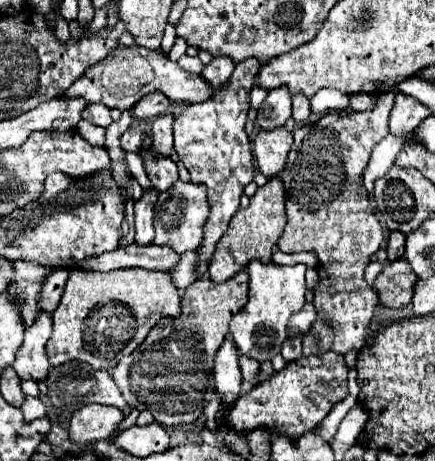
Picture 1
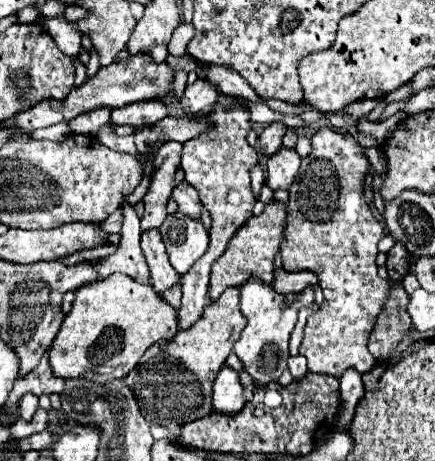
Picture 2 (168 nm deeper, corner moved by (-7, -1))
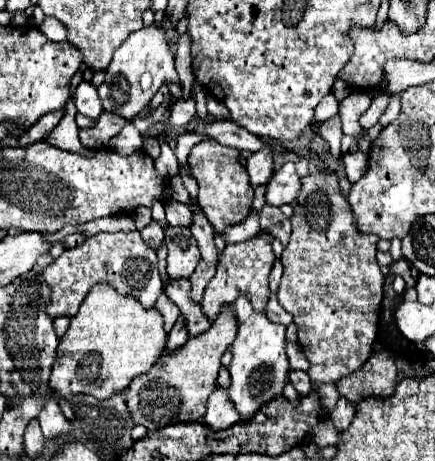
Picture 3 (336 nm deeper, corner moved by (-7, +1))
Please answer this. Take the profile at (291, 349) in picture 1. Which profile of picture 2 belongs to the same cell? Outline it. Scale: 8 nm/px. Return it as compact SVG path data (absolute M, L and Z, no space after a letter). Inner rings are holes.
M294 356L294 358L290 358L290 360L288 360L288 370L290 370L290 374L292 374L292 378L294 378L294 380L304 378L304 376L306 376L306 372L308 372L304 356Z

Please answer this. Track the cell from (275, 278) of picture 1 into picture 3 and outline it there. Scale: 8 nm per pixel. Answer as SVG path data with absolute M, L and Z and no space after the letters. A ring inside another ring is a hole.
M240 294L234 302L234 312L238 318L238 336L230 346L234 358L228 366L232 376L232 384L228 394L236 408L242 414L242 420L252 418L256 410L274 396L282 394L282 388L288 378L288 356L286 356L286 326L278 322L270 322L264 312L256 312L246 294Z

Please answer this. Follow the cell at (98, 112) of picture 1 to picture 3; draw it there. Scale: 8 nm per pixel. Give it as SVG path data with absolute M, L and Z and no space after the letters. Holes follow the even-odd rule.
M80 82L74 92L74 100L76 100L76 108L82 116L96 120L102 114L102 102L100 102L98 90L92 82Z

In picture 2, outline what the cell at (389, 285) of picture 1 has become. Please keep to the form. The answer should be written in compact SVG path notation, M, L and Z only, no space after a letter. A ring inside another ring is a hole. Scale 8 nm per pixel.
M392 284L384 310L376 320L376 328L370 334L368 350L378 364L384 364L392 356L392 348L402 342L404 334L410 330L412 322L406 312L408 294L402 284Z

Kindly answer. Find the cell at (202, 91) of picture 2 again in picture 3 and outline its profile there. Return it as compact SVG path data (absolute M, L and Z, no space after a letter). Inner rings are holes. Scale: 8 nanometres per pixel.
M190 96L190 98L180 98L174 108L170 110L170 118L168 118L168 124L174 126L174 128L184 128L192 116L196 114L196 100Z

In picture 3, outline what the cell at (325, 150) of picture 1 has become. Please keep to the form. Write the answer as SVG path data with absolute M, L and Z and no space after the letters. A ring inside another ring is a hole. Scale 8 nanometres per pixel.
M318 170L302 178L302 190L296 198L292 222L292 236L284 248L280 262L284 274L278 288L280 304L294 316L298 324L298 344L310 362L308 376L314 384L336 384L340 378L354 374L372 354L378 334L378 308L382 302L384 276L376 262L376 234L364 234L356 226L356 216L342 196L338 176L334 170Z

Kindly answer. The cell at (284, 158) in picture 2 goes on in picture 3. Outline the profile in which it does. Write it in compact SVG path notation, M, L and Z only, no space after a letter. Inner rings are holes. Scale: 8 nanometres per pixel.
M286 162L280 170L274 172L266 190L266 204L282 206L290 204L300 192L300 176L292 162Z

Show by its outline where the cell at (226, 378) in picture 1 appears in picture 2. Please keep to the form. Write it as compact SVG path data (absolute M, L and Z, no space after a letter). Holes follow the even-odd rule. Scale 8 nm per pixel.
M224 366L216 380L214 380L214 394L212 394L212 408L220 414L236 414L244 408L242 398L242 384L238 380L238 372Z

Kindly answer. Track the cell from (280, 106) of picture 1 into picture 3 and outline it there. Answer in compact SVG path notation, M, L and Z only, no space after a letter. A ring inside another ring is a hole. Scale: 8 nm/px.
M264 146L262 150L254 152L250 158L248 158L248 174L250 174L250 180L252 180L252 186L260 186L260 184L268 184L270 180L270 174L272 174L272 148L270 146Z

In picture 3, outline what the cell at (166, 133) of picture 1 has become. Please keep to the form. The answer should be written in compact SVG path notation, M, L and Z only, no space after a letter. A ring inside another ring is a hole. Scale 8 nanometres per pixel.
M152 220L144 230L142 230L142 238L144 242L152 248L152 250L158 250L162 246L162 240L164 240L164 228L160 222Z

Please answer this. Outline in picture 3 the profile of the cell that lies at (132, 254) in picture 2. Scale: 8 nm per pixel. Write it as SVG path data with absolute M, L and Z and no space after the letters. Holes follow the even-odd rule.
M138 230L114 232L114 234L96 234L90 236L84 244L64 250L60 258L54 260L48 268L42 270L44 280L52 286L52 302L48 306L48 314L52 316L74 316L78 312L80 302L88 294L94 284L108 282L116 286L120 292L132 292L140 298L144 308L152 308L156 298L162 294L162 280L158 272L156 252L144 244Z

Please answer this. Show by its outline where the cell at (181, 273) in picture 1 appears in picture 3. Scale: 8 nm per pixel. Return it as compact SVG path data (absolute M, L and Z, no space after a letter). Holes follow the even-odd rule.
M162 294L162 296L156 300L156 308L158 308L160 314L164 316L164 330L170 332L172 326L174 326L174 322L176 322L176 318L180 316L178 306L174 306L174 302L172 302L166 294Z

